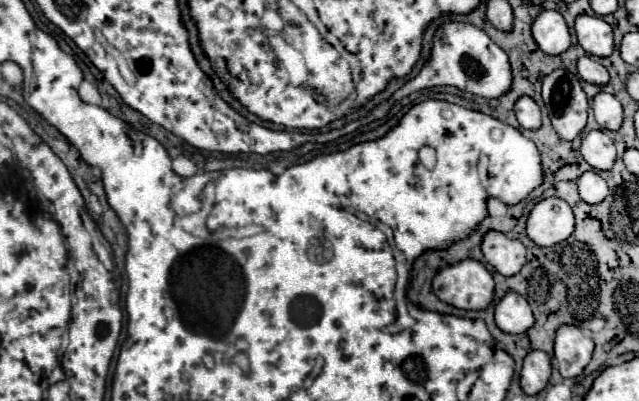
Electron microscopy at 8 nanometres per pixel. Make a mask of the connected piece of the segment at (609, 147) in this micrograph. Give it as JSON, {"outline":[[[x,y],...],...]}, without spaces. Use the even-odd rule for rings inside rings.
{"outline":[[[600,129],[590,131],[582,137],[580,153],[582,153],[584,161],[588,165],[592,165],[594,169],[610,169],[616,159],[616,147],[614,147],[612,139]]]}

